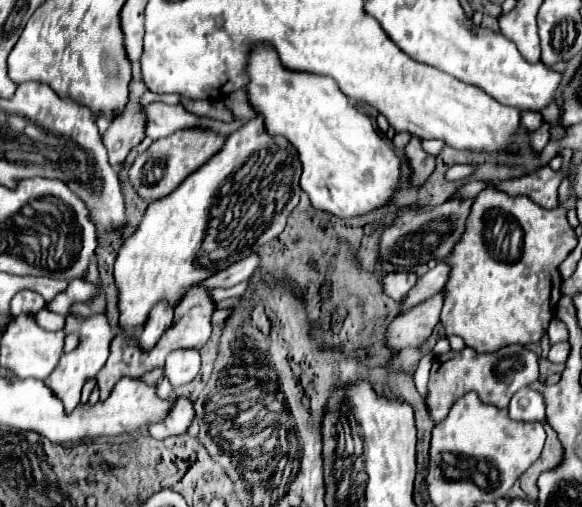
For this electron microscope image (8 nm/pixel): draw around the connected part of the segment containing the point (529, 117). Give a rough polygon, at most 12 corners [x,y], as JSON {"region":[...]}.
{"region":[[521,112],[521,124],[529,130],[543,126],[539,112]]}

